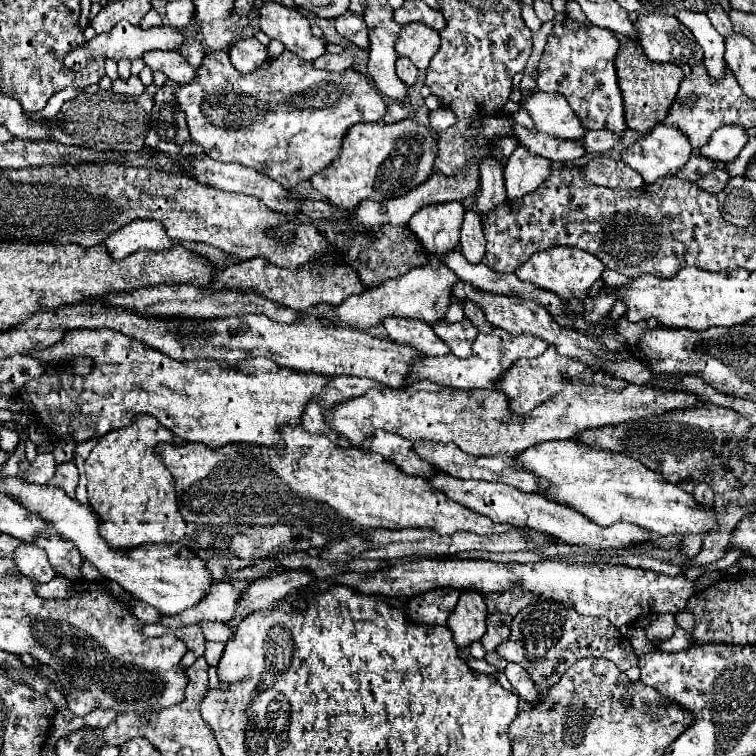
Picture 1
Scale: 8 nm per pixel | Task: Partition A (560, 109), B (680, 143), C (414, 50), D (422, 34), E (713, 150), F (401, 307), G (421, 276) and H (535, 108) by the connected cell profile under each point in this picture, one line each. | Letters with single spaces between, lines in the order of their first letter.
A H
B
C D
E
F G

